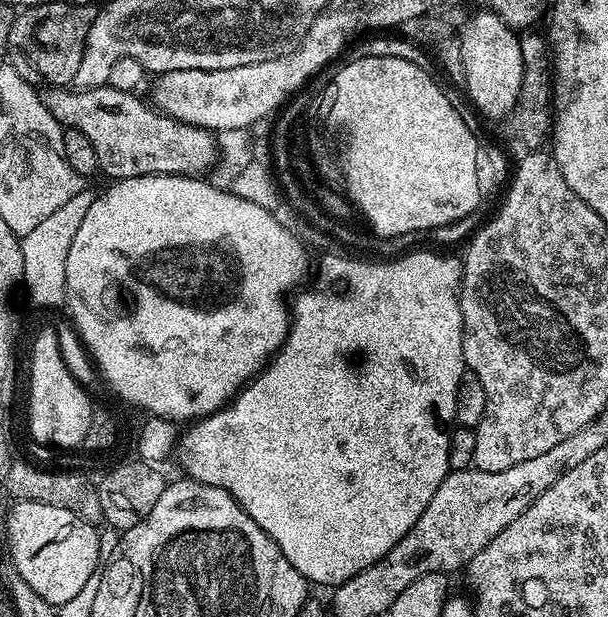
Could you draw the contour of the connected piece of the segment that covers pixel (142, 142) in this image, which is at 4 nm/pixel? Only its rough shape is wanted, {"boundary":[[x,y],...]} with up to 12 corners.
{"boundary":[[50,86],[60,126],[88,137],[108,180],[202,176],[205,127],[111,86]]}

